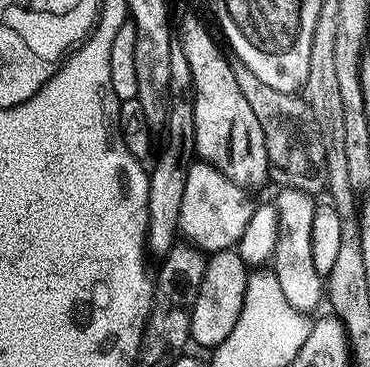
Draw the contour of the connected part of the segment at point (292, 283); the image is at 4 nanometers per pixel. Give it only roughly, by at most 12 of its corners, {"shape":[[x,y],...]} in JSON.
{"shape":[[285,187],[275,198],[271,272],[297,313],[323,301],[311,256],[315,201]]}

